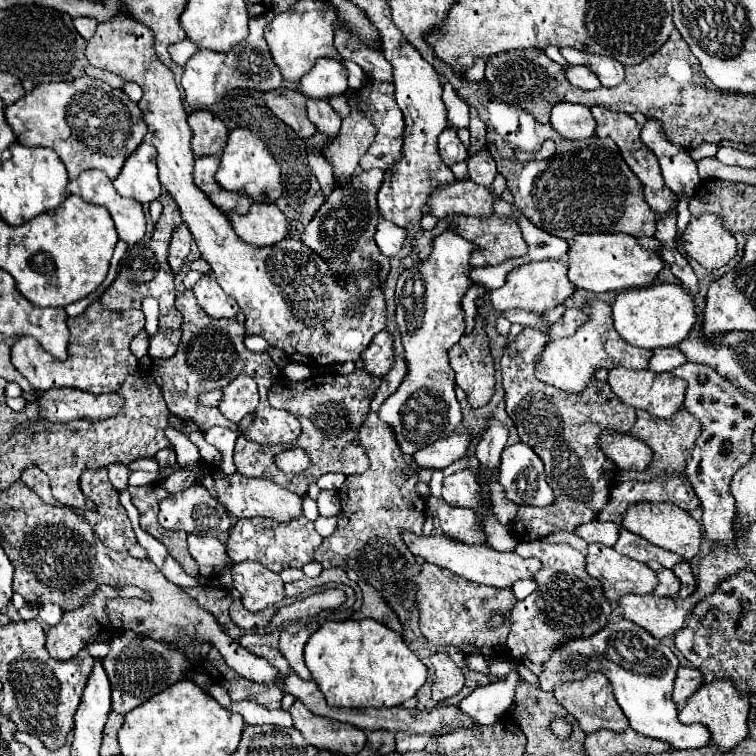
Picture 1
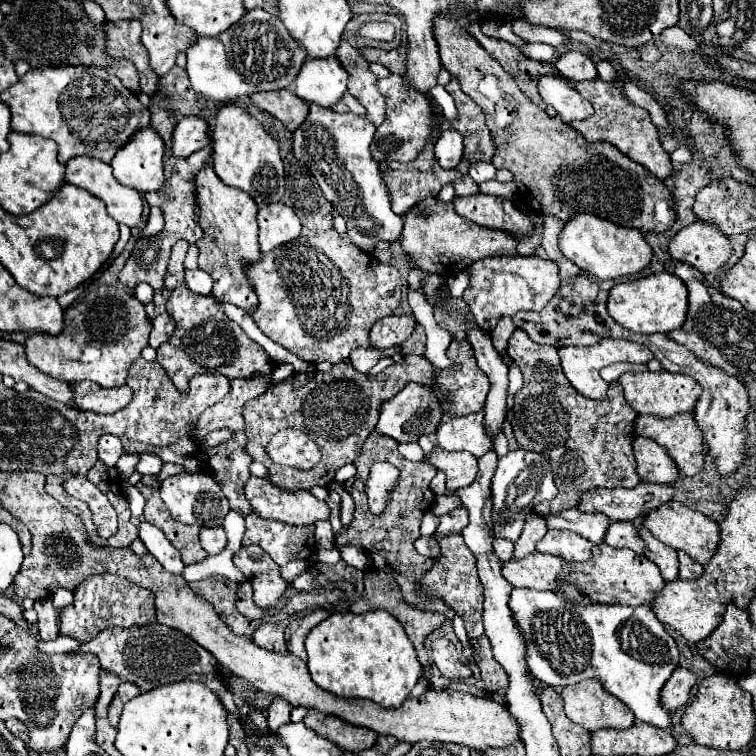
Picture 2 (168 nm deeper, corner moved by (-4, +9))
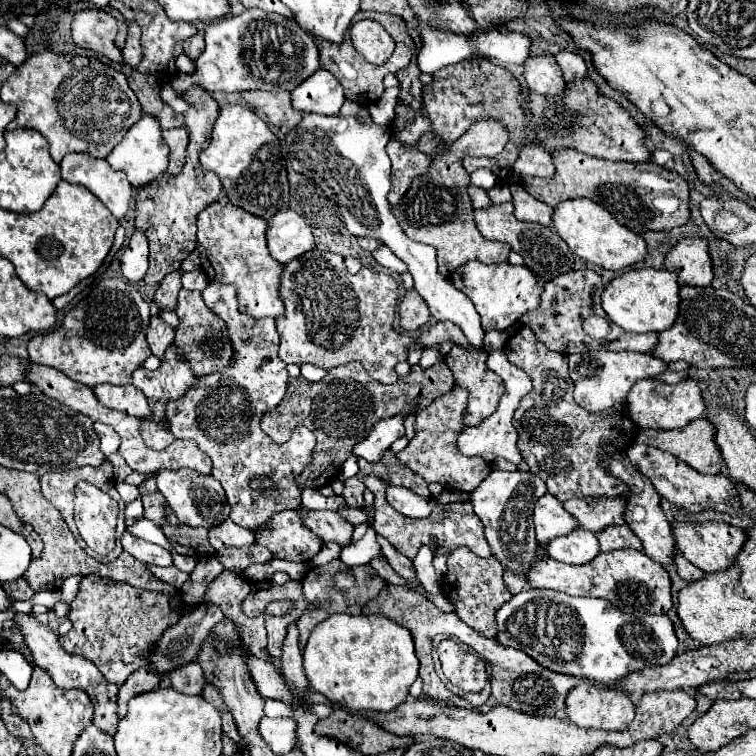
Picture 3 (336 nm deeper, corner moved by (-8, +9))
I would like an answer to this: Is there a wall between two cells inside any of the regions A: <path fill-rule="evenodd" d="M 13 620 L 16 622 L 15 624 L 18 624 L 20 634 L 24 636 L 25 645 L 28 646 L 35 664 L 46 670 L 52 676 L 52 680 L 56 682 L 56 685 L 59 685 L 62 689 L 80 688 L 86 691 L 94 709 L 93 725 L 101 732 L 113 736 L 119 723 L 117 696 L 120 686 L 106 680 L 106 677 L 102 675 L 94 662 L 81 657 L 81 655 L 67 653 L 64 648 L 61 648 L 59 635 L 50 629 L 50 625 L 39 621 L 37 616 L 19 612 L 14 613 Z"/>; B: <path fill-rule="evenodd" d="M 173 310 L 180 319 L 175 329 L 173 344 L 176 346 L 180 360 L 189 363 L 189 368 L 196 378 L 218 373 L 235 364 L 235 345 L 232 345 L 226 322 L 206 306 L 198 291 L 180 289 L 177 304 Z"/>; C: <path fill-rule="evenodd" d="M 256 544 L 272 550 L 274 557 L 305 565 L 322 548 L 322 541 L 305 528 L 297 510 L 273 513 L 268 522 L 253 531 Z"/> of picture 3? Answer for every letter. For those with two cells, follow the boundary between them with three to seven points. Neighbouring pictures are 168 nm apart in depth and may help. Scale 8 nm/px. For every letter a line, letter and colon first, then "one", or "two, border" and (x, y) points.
A: one
B: one
C: one

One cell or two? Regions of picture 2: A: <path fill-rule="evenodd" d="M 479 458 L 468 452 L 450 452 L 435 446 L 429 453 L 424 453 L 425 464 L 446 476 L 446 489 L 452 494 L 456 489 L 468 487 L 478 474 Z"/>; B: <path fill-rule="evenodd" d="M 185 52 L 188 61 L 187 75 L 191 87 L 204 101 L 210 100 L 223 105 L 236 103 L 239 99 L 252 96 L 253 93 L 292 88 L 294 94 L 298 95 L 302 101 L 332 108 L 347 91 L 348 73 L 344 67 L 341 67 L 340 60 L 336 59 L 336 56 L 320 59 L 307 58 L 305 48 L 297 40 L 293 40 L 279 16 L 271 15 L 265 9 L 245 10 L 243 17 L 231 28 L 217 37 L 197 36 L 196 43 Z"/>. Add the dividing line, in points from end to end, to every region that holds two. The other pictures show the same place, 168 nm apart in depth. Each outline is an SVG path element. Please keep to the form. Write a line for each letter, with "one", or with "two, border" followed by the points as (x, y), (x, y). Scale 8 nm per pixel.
A: one
B: two, border (307, 58), (297, 72), (293, 87)

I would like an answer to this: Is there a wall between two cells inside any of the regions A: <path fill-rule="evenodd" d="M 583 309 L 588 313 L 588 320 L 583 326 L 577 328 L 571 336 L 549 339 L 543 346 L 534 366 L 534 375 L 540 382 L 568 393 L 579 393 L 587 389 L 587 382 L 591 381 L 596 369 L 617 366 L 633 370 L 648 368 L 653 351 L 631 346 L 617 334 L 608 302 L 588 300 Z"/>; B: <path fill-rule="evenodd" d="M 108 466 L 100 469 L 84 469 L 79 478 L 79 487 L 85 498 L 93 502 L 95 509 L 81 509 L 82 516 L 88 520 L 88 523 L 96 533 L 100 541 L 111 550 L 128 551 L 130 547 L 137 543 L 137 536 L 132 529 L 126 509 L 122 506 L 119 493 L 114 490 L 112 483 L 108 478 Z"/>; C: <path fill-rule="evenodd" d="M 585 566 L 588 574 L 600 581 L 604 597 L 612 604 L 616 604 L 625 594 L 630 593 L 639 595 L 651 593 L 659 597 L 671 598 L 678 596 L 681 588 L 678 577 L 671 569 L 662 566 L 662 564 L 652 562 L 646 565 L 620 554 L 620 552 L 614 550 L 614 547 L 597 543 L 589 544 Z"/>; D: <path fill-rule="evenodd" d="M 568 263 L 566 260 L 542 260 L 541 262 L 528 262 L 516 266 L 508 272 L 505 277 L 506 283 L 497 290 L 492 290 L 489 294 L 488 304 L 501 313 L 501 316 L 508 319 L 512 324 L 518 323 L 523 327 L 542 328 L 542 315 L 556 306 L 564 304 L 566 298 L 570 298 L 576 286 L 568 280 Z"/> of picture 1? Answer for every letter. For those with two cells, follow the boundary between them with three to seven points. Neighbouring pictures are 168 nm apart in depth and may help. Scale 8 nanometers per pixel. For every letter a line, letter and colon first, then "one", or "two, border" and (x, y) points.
A: one
B: one
C: two, border (648, 565), (656, 577), (656, 584), (652, 592)
D: two, border (501, 313), (506, 309), (521, 308), (537, 312), (541, 316)

